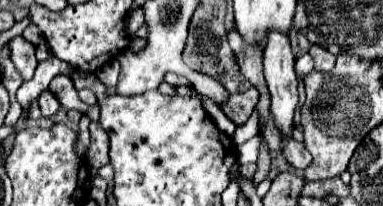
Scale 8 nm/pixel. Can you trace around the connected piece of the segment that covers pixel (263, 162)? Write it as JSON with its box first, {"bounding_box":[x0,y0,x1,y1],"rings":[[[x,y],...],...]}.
{"bounding_box":[252,136,270,186],"rings":[[[262,136],[260,156],[258,156],[258,162],[256,162],[256,172],[254,172],[252,184],[254,184],[254,186],[258,186],[262,180],[266,180],[268,172],[270,172],[270,154],[268,154],[268,142],[266,142],[266,138]]]}

